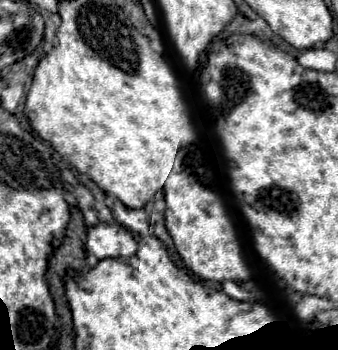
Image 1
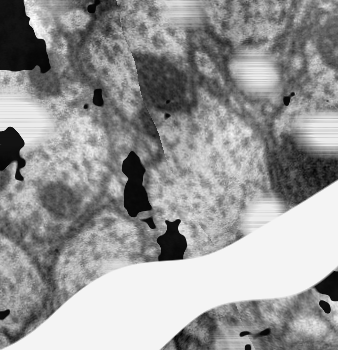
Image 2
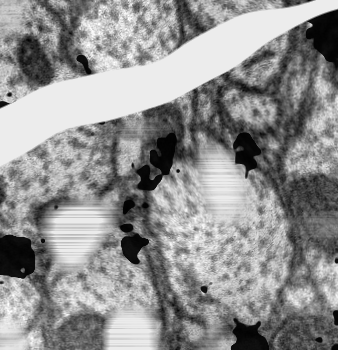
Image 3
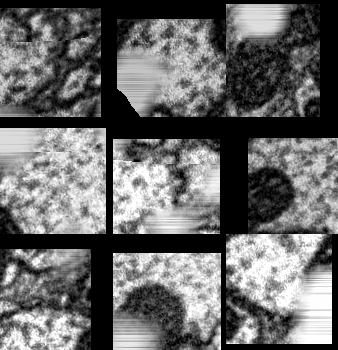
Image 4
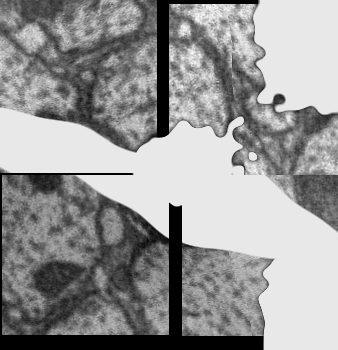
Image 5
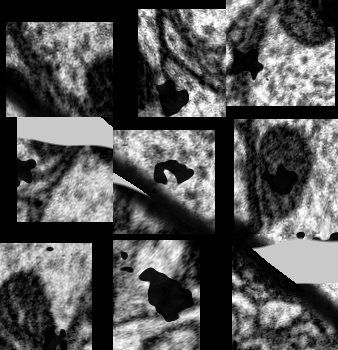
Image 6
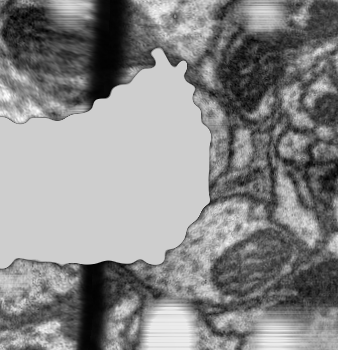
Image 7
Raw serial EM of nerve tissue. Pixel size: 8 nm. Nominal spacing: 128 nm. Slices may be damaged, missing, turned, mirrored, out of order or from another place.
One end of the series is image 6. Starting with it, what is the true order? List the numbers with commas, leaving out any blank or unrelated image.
6, 7, 4, 2, 3, 5, 1

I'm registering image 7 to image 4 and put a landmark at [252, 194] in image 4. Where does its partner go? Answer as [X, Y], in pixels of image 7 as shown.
[37, 24]

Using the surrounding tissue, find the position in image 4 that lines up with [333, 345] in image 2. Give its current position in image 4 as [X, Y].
[231, 52]

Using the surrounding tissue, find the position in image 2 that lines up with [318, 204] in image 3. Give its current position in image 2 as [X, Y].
[308, 169]

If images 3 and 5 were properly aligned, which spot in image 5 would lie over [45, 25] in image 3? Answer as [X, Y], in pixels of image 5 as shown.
[46, 87]

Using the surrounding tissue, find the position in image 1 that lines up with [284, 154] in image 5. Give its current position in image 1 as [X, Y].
[92, 211]

